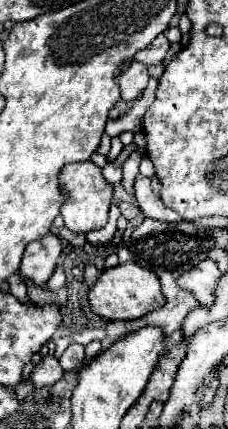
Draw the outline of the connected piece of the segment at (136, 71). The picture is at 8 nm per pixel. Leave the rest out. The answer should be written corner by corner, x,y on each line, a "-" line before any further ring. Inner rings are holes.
132,61
128,65
126,71
122,71
122,75
118,77
118,85
120,85
120,91
122,91
122,101
134,101
142,95
142,91
146,89
148,85
148,71
142,63
138,61

